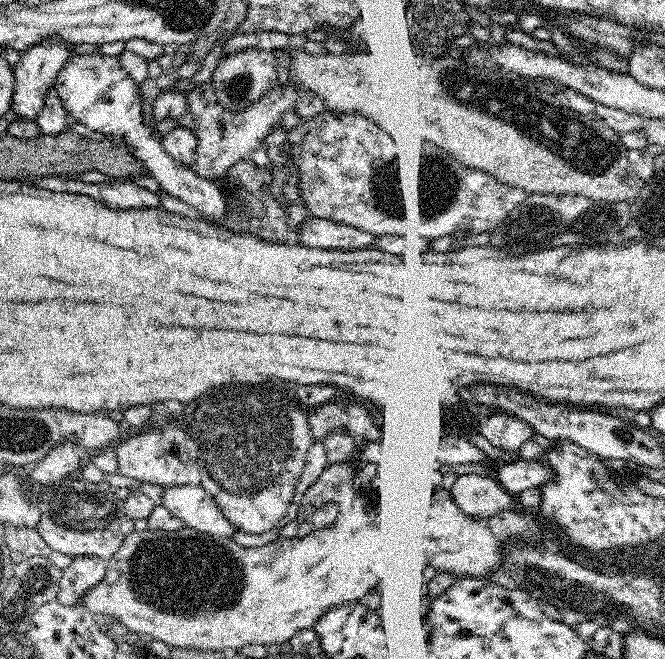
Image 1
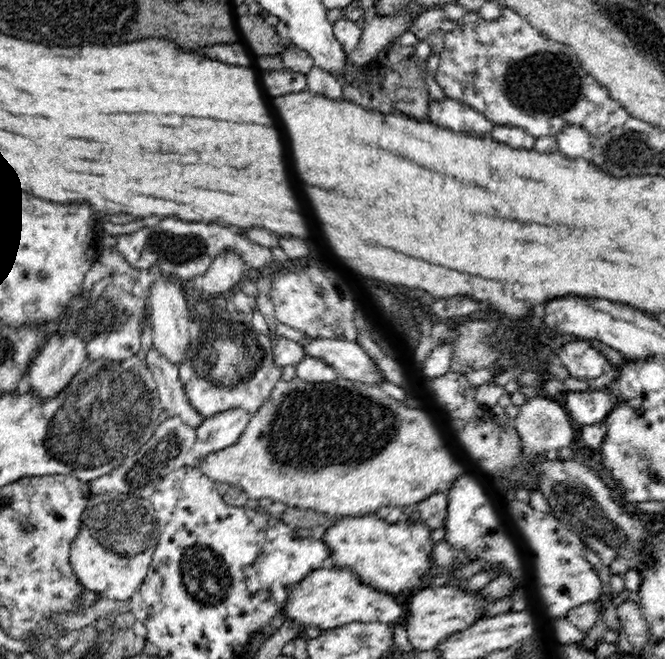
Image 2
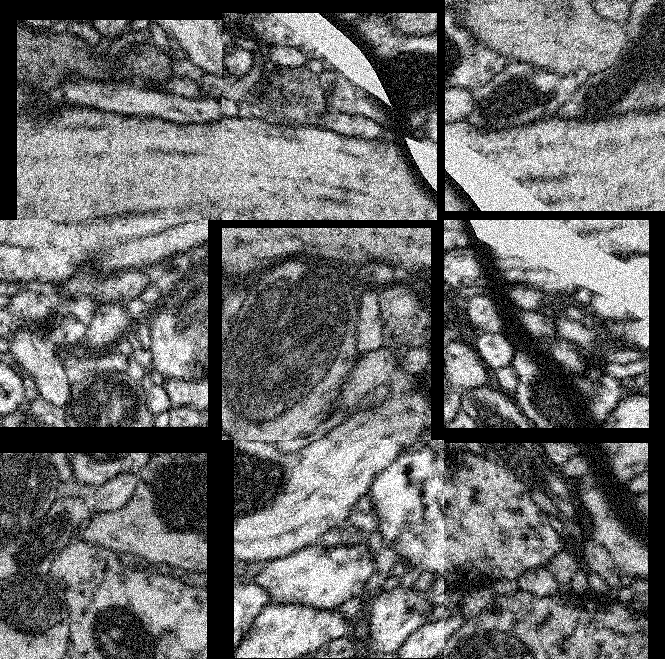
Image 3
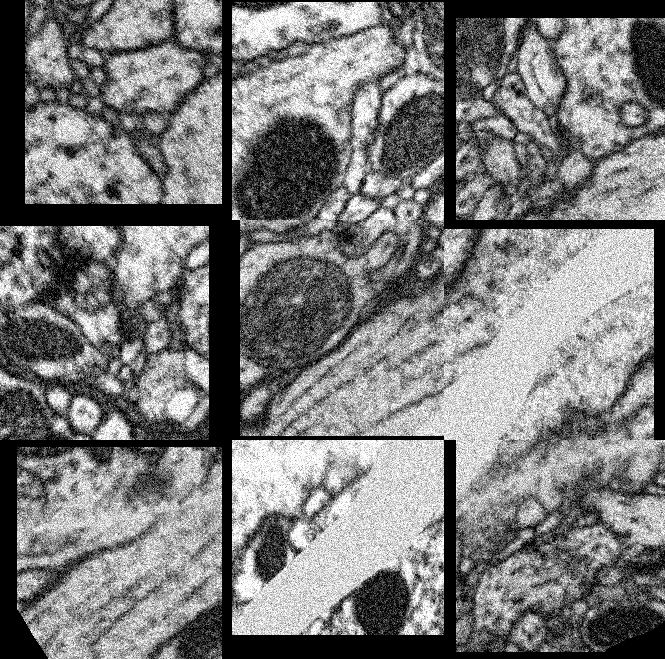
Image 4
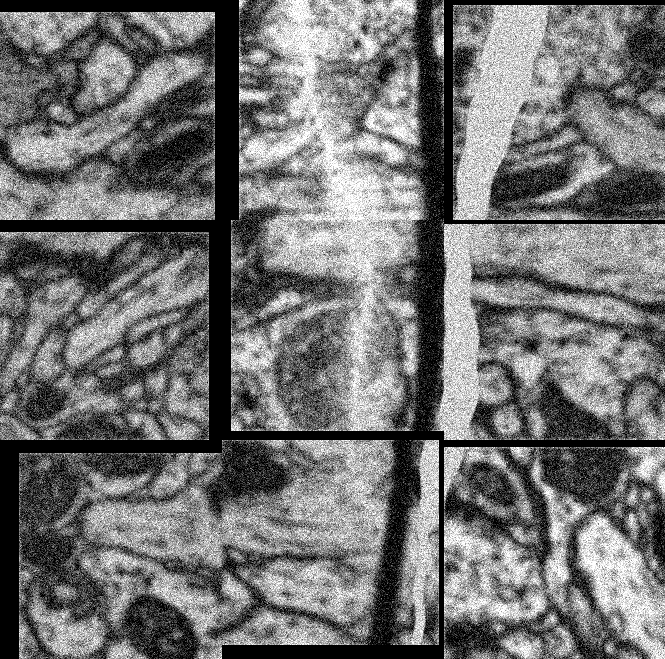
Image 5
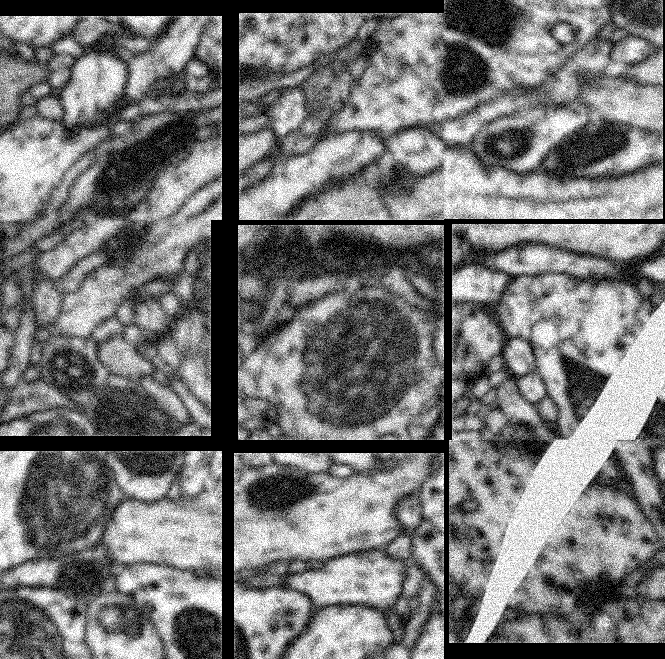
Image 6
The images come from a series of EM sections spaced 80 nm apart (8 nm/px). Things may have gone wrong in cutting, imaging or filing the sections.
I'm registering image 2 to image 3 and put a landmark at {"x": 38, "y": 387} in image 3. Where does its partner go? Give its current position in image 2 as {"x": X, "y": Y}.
{"x": 154, "y": 322}

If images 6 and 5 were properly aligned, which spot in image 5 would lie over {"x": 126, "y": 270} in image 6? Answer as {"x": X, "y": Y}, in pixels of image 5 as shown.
{"x": 148, "y": 291}

